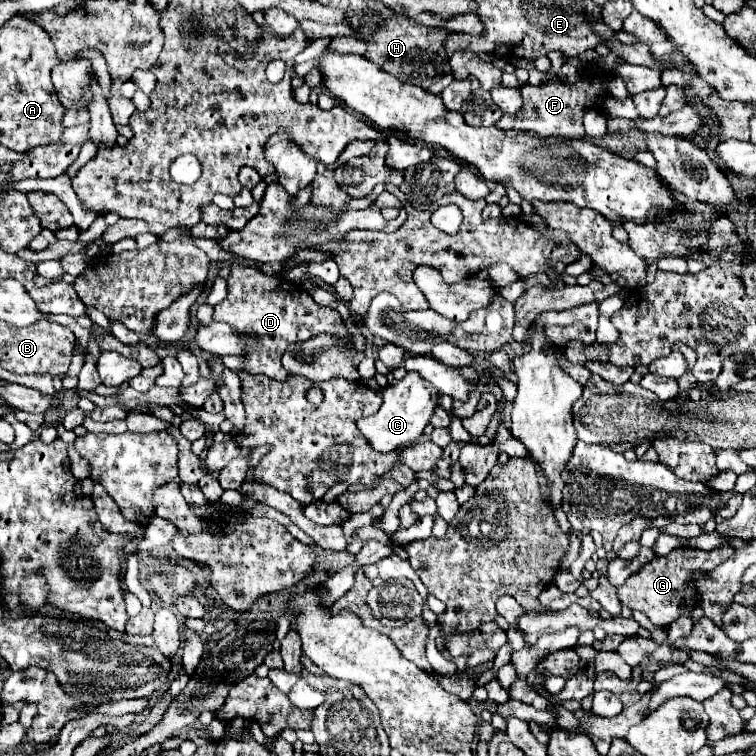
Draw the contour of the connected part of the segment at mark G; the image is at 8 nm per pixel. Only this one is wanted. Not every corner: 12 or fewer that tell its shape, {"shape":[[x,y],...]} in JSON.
{"shape":[[688,544],[654,558],[620,588],[622,606],[668,626],[694,612],[694,572],[708,572],[734,548]]}

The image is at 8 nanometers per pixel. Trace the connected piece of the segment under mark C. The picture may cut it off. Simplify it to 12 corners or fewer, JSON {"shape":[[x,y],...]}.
{"shape":[[416,372],[394,380],[358,430],[378,452],[414,444],[438,404]]}

